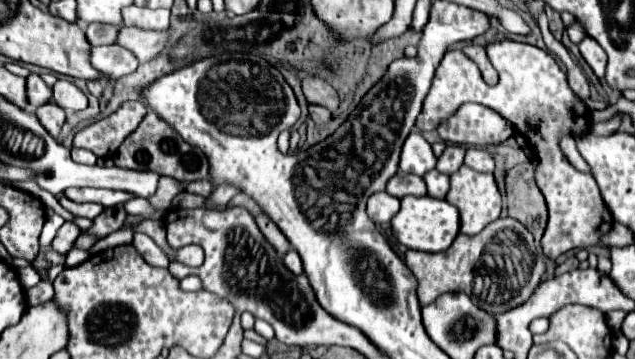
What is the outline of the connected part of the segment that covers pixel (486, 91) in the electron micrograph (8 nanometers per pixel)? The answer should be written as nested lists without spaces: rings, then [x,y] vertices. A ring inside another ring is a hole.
[[[503,40],[493,42],[485,47],[487,56],[497,73],[499,73],[499,83],[495,87],[489,87],[483,77],[481,71],[477,67],[475,61],[471,61],[463,51],[447,51],[441,65],[437,67],[429,97],[425,97],[425,105],[421,115],[417,117],[417,127],[421,131],[435,131],[439,127],[439,123],[447,117],[451,117],[451,113],[455,113],[459,109],[461,103],[481,103],[489,109],[493,109],[495,113],[499,113],[503,119],[507,119],[517,133],[521,133],[529,145],[533,147],[535,157],[539,159],[539,165],[535,167],[535,181],[537,187],[541,189],[545,201],[547,201],[547,209],[549,209],[549,221],[547,221],[547,229],[543,233],[541,239],[541,249],[545,253],[547,259],[557,259],[561,253],[567,253],[569,249],[585,249],[591,245],[601,245],[601,237],[605,233],[611,231],[613,219],[611,213],[607,209],[607,205],[601,199],[599,187],[593,179],[591,173],[583,173],[577,171],[565,157],[565,153],[559,147],[561,137],[571,135],[571,137],[583,137],[587,135],[587,131],[591,129],[591,119],[587,118],[591,113],[586,105],[571,91],[569,83],[567,83],[567,75],[561,71],[561,67],[557,65],[557,61],[543,49],[535,47],[535,45],[527,45],[527,43]]]

